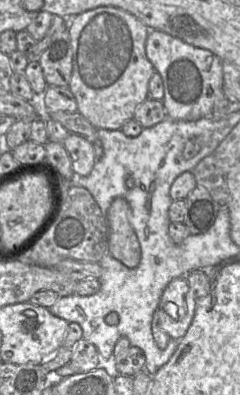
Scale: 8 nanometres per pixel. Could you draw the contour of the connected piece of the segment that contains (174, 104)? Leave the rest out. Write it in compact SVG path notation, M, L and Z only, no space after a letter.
M149 30L146 55L163 80L166 118L195 121L209 117L214 104L222 100L222 60L210 50L198 48L159 30Z

